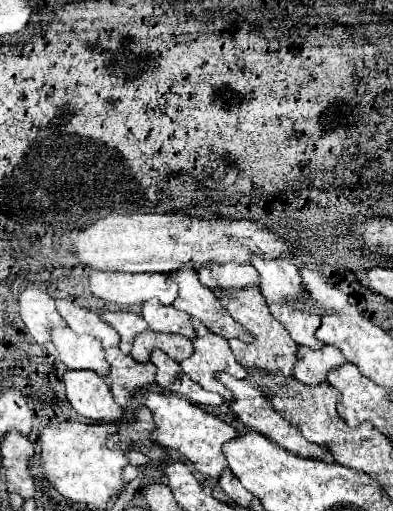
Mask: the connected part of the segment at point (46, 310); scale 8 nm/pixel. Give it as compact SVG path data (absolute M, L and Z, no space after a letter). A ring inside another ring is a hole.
M26 288L20 294L20 316L32 336L38 336L48 346L50 330L66 326L64 318L56 312L54 300L40 288Z

